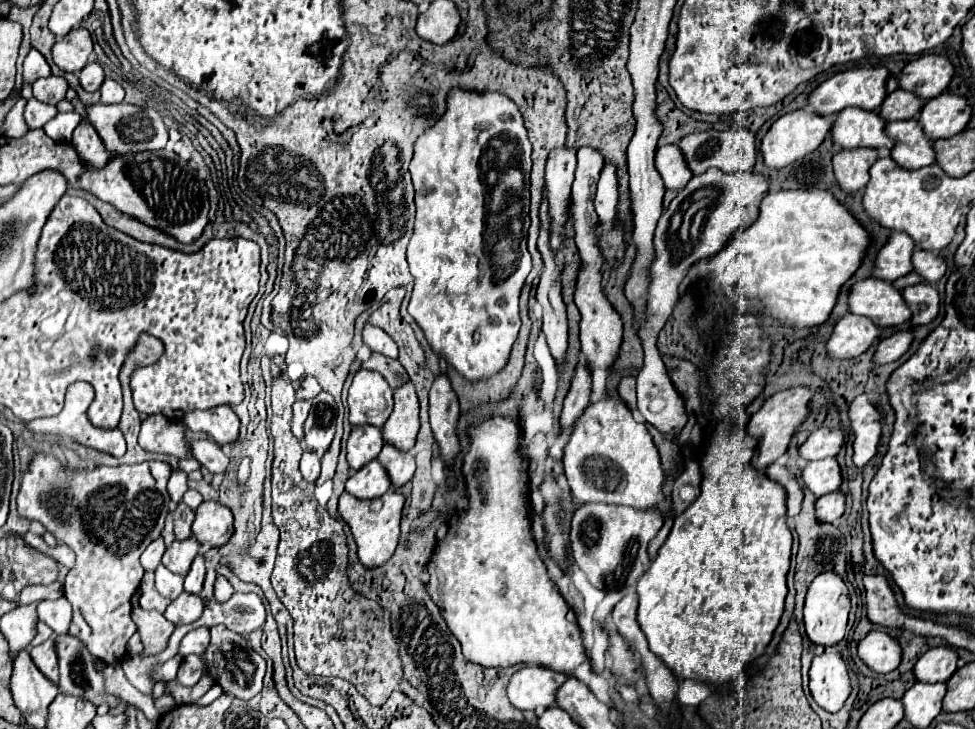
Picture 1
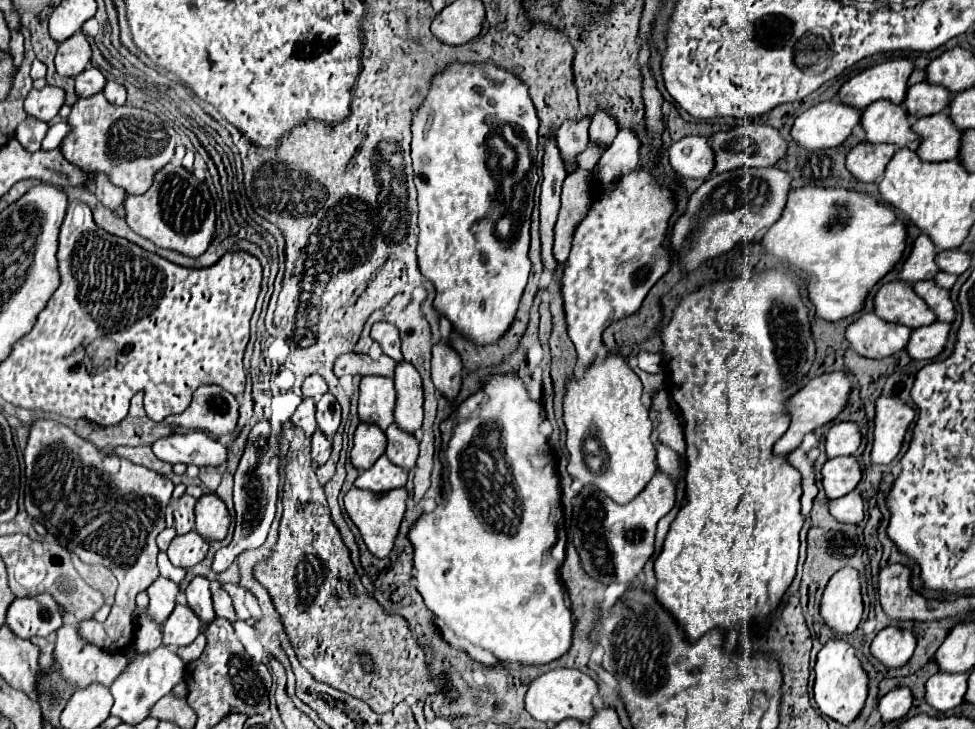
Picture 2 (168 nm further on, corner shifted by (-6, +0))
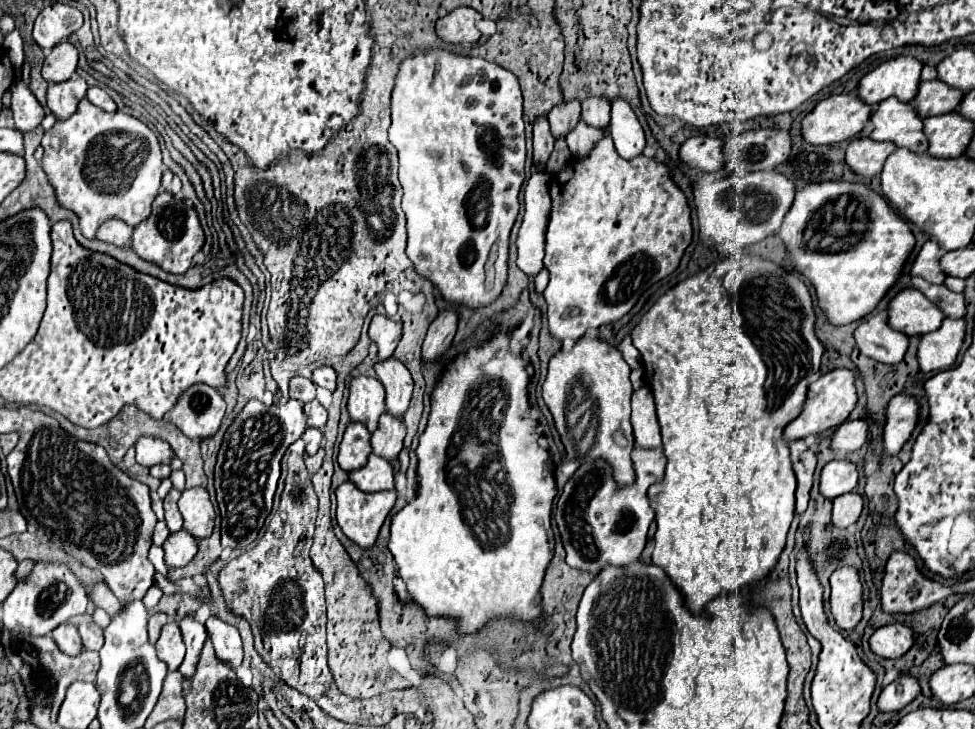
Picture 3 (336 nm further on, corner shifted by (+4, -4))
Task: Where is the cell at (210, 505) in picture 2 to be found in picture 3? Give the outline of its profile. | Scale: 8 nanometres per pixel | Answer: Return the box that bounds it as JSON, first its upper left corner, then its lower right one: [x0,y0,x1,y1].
[178,488,216,538]

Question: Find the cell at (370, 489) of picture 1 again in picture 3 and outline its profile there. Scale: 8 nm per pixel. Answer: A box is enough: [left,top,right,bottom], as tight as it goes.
[350,454,394,492]

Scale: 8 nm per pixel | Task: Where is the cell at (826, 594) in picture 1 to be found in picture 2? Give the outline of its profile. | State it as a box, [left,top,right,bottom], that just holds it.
[820,568,864,634]

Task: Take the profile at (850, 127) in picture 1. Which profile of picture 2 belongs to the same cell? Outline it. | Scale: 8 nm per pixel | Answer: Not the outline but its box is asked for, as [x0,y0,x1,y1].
[862,100,922,150]

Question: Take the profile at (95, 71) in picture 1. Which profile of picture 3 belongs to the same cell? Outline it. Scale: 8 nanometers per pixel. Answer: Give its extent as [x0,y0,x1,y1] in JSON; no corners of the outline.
[48,74,88,118]

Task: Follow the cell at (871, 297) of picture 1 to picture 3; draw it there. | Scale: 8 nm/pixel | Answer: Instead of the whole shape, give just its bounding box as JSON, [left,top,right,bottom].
[888,288,944,336]

